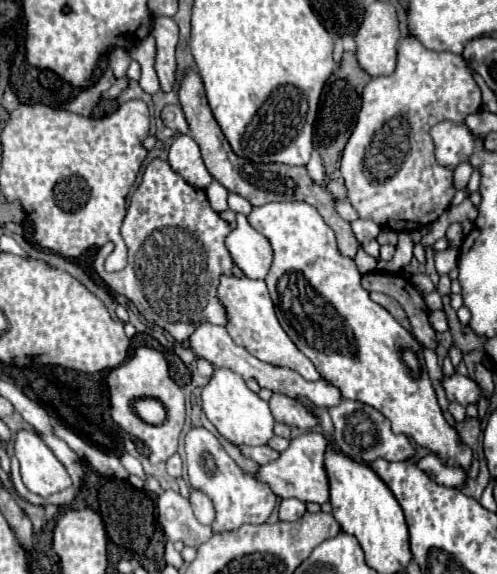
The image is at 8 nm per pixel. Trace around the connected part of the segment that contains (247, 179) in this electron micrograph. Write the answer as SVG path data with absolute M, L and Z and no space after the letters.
M188 70L184 82L180 84L180 106L186 114L188 126L190 126L190 134L192 138L198 142L200 150L202 150L202 158L204 164L208 168L208 172L212 174L214 180L218 180L228 192L240 194L244 196L252 206L264 206L268 202L308 202L310 206L314 206L320 216L324 218L324 222L334 230L336 240L338 240L338 250L340 254L354 258L358 252L360 242L356 240L350 222L342 220L334 208L334 200L346 200L346 190L344 190L344 182L342 180L324 180L324 184L314 182L308 172L306 166L284 166L284 164L262 164L262 162L250 162L246 158L238 158L234 154L234 150L230 148L226 136L222 134L218 122L212 116L212 110L208 106L206 94L204 94L204 86L200 76L194 70Z

